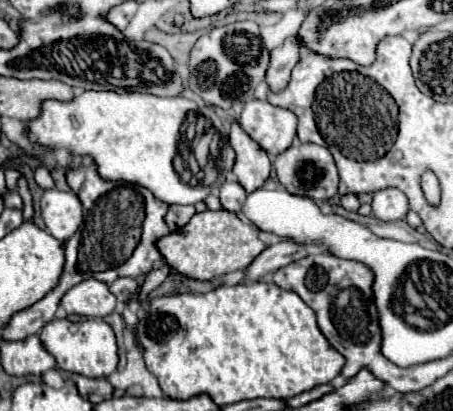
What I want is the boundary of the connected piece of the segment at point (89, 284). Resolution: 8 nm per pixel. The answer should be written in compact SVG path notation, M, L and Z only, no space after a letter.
M85 279L67 291L59 305L65 309L65 313L71 315L105 317L115 311L117 301L105 283L95 279Z

